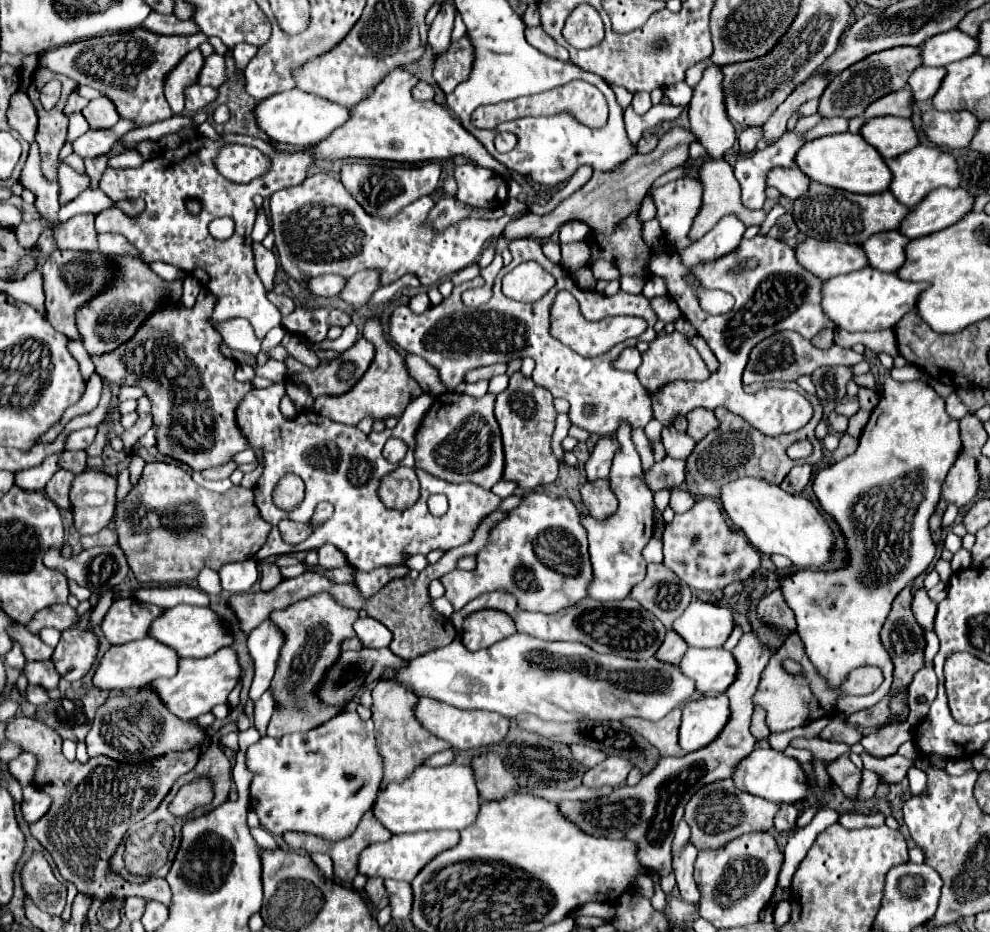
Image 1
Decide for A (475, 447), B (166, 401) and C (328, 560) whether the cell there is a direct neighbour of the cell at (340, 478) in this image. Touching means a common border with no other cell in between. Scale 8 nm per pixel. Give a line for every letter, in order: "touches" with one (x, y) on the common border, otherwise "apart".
A: touches (434, 474)
B: touches (238, 422)
C: touches (339, 550)

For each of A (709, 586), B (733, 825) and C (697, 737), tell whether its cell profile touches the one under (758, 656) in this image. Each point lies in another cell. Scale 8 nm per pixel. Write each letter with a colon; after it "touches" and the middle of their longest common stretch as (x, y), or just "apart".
A: apart
B: touches (699, 789)
C: touches (721, 731)

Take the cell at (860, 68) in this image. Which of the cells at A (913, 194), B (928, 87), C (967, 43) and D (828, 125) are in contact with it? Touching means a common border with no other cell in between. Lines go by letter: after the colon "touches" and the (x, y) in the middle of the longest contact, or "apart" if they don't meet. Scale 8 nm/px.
A: apart
B: touches (911, 73)
C: touches (921, 57)
D: touches (838, 116)

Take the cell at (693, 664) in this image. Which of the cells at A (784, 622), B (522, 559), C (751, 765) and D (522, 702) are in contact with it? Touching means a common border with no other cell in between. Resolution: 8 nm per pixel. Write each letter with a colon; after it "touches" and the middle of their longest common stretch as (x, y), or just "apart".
A: apart
B: apart
C: apart
D: touches (689, 678)

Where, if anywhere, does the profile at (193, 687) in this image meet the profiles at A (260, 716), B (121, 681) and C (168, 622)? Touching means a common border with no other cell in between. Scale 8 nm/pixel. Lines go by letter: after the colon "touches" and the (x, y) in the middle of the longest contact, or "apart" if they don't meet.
A: apart
B: touches (169, 677)
C: touches (205, 656)

